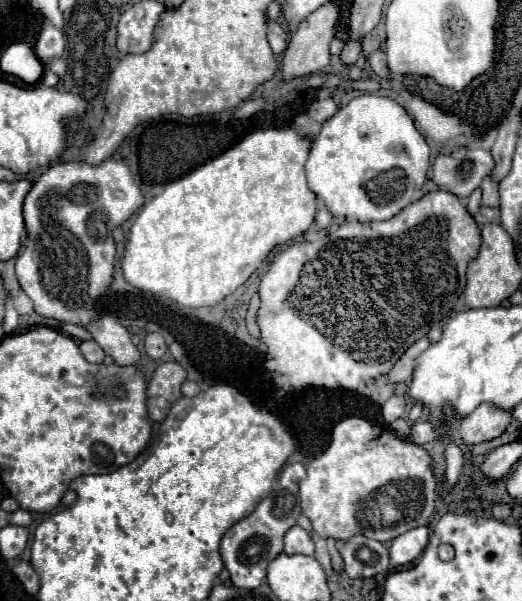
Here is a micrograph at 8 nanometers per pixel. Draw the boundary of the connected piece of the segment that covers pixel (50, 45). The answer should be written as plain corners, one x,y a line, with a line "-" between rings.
44,28
40,32
40,38
38,38
34,50
42,62
48,62
50,58
60,58
64,54
64,46
66,46
66,40
62,36
62,30

